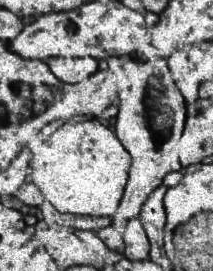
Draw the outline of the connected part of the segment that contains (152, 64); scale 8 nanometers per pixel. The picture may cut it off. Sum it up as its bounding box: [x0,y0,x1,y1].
[114,58,188,226]

